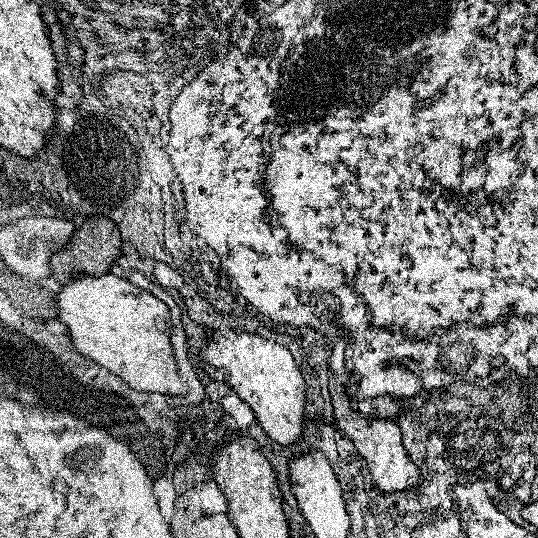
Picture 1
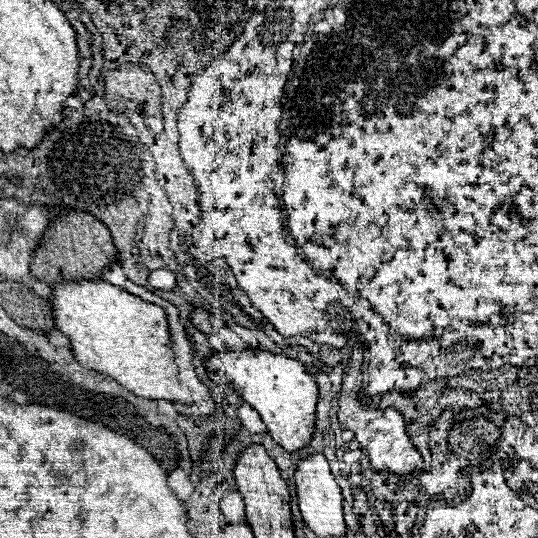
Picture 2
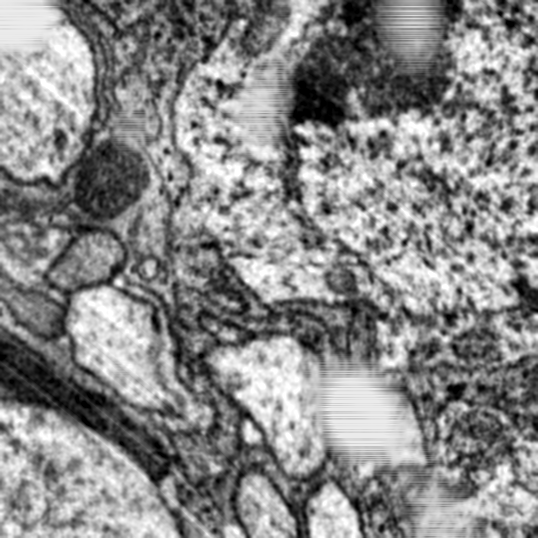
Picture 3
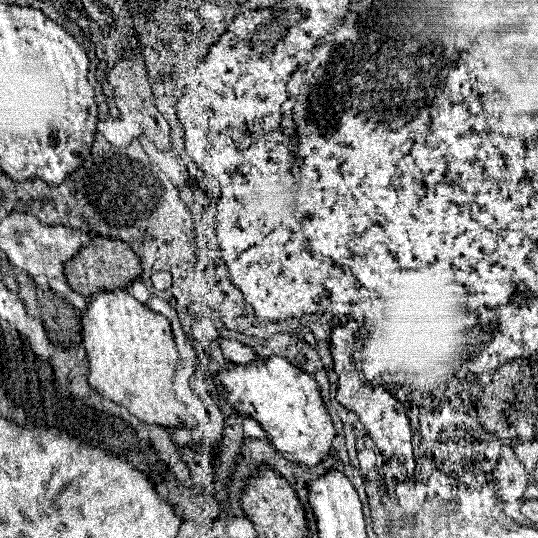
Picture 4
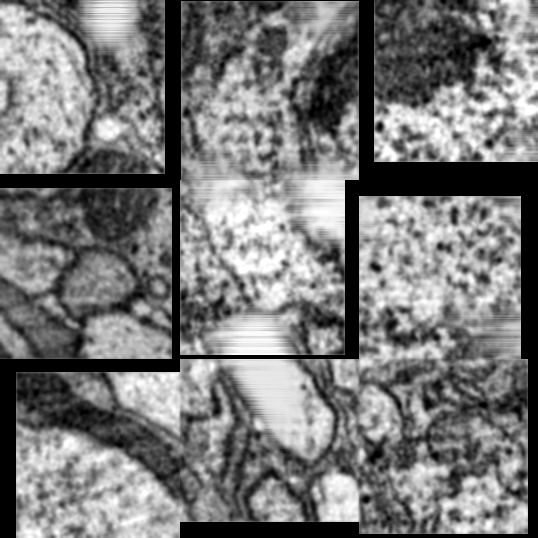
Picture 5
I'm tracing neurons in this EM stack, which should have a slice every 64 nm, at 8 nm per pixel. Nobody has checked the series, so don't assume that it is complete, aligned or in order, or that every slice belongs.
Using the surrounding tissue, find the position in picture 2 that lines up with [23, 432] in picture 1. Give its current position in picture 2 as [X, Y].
[12, 424]

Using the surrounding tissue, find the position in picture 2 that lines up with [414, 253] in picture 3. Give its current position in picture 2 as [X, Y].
[414, 271]

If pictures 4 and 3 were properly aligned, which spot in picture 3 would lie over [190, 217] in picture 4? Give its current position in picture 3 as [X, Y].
[175, 200]

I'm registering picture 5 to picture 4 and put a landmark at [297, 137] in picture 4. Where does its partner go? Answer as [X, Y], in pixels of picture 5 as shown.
[299, 131]

